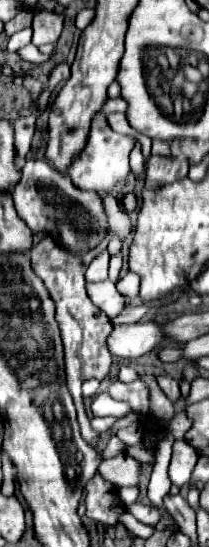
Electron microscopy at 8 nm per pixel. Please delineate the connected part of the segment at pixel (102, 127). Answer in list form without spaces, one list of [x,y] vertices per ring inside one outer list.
[[[121,97],[117,99],[107,99],[105,105],[95,113],[93,121],[91,121],[91,129],[87,135],[87,145],[83,147],[83,151],[73,159],[73,163],[69,165],[69,177],[75,183],[75,187],[85,189],[85,191],[111,191],[117,183],[125,181],[131,167],[129,167],[129,153],[135,147],[135,139],[131,135],[121,135],[115,133],[109,123],[107,123],[107,115],[109,113],[117,113],[117,111],[125,111],[127,103],[123,103]]]

